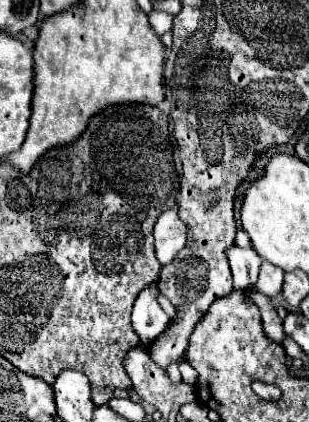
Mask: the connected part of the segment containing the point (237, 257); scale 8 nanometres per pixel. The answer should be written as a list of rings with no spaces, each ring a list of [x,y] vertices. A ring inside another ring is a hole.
[[[232,247],[228,249],[228,261],[234,275],[234,289],[246,289],[256,283],[260,271],[260,257],[254,253],[254,249]]]

